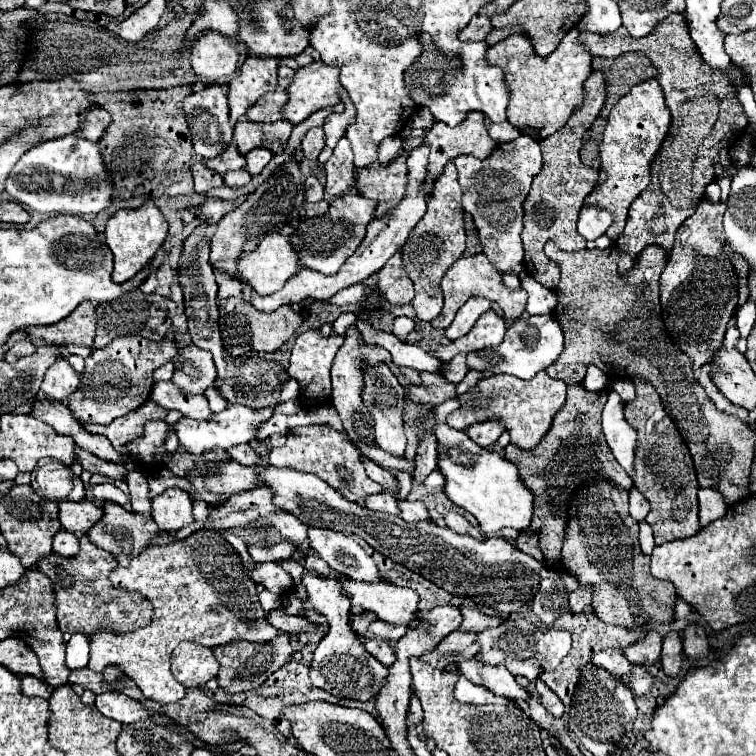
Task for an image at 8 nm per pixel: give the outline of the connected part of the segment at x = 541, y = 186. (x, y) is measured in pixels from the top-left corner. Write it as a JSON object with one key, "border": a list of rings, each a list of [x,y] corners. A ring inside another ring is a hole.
{"border":[[[593,71],[591,77],[587,79],[585,89],[589,89],[587,97],[585,97],[585,105],[569,119],[569,123],[561,131],[553,133],[551,137],[547,137],[539,143],[541,151],[543,151],[543,167],[541,167],[541,173],[537,173],[537,177],[533,179],[531,191],[523,203],[525,229],[521,233],[521,239],[523,239],[523,247],[525,247],[525,269],[531,277],[535,277],[547,289],[557,289],[559,265],[553,263],[549,257],[545,257],[543,245],[547,241],[553,241],[563,251],[579,251],[579,249],[585,249],[585,243],[587,243],[577,233],[577,217],[579,217],[579,209],[581,209],[585,197],[593,191],[593,185],[597,183],[599,171],[585,167],[581,163],[579,149],[581,149],[583,133],[591,127],[591,123],[595,121],[595,117],[599,115],[599,111],[607,99],[605,75],[601,71]]]}

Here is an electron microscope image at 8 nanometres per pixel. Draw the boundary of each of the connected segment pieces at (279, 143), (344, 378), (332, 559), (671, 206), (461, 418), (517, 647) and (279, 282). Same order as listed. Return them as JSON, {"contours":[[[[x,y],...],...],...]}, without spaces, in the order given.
{"contours":[[[[239,119],[235,125],[233,143],[239,147],[239,153],[247,155],[251,149],[265,147],[273,153],[281,153],[289,141],[293,123],[277,121],[277,123],[255,123]]],[[[351,327],[347,329],[345,333],[345,345],[339,349],[335,361],[333,361],[333,367],[331,367],[331,379],[333,379],[333,393],[331,393],[331,399],[333,399],[333,407],[339,411],[339,417],[345,425],[345,433],[349,435],[351,441],[363,441],[367,445],[373,445],[373,417],[367,413],[363,401],[361,401],[361,387],[363,387],[363,363],[361,361],[371,361],[373,365],[377,363],[387,363],[391,365],[391,355],[389,351],[381,349],[381,347],[371,347],[367,343],[363,343],[363,337],[361,333],[357,331],[357,327]]],[[[309,529],[309,543],[327,565],[343,577],[355,581],[383,581],[375,561],[349,535],[331,529]]],[[[673,13],[661,21],[651,35],[641,39],[629,37],[629,31],[619,27],[607,35],[583,33],[581,41],[589,53],[599,57],[619,57],[629,51],[645,53],[659,71],[659,83],[671,111],[669,133],[651,163],[651,183],[631,203],[627,225],[615,241],[621,249],[619,271],[629,273],[629,269],[637,265],[641,251],[649,245],[661,247],[665,251],[665,259],[669,257],[675,231],[697,211],[697,205],[705,195],[705,187],[715,179],[719,151],[729,149],[743,135],[749,125],[749,117],[737,99],[737,89],[729,75],[721,69],[711,69],[697,53],[687,31],[687,21],[681,13]]],[[[545,371],[537,373],[529,381],[513,375],[493,375],[489,379],[481,379],[473,391],[459,397],[461,407],[447,417],[447,425],[465,431],[473,423],[503,419],[507,431],[511,433],[511,443],[519,445],[521,449],[533,449],[549,431],[555,413],[561,409],[565,401],[565,389],[567,385],[563,381],[551,379]]],[[[529,619],[517,621],[505,621],[495,629],[485,629],[479,633],[479,645],[481,651],[477,653],[477,659],[487,665],[503,665],[509,669],[511,675],[523,675],[527,679],[537,679],[543,671],[553,669],[561,663],[565,653],[571,649],[571,637],[563,629],[545,629],[535,627]]],[[[277,231],[269,233],[253,253],[243,255],[237,265],[239,277],[259,295],[271,295],[283,289],[285,281],[299,269],[299,257],[291,239]]]]}

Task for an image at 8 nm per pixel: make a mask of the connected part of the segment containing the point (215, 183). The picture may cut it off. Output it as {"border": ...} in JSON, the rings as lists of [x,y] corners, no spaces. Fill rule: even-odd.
{"border":[[[199,161],[191,167],[193,179],[195,179],[195,191],[197,193],[207,193],[209,189],[221,187],[223,185],[223,177],[219,173],[213,173],[213,169],[209,169],[205,165],[205,161]]]}

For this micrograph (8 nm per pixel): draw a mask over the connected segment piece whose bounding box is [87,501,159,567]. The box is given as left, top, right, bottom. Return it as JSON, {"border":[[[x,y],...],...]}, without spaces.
{"border":[[[103,503],[105,517],[87,533],[87,537],[101,549],[115,555],[121,567],[129,565],[133,557],[143,553],[151,539],[159,537],[153,521],[145,521],[139,513],[125,511],[117,503]]]}

